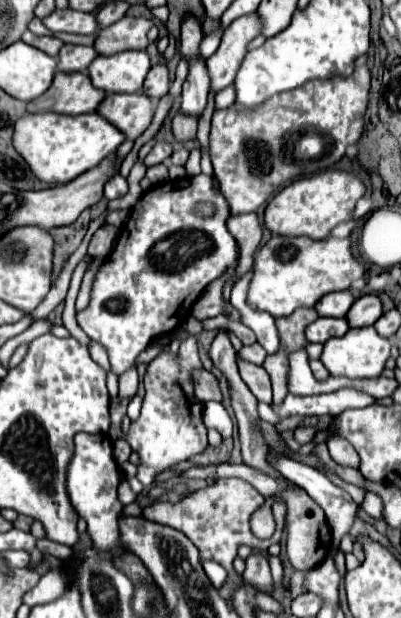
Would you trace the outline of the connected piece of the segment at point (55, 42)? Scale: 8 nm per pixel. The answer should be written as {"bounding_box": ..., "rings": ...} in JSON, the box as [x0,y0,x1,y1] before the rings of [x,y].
{"bounding_box":[22,30,64,56],"rings":[[[26,30],[26,32],[22,34],[22,40],[24,40],[26,44],[30,44],[30,46],[34,46],[34,48],[46,52],[46,54],[50,54],[50,56],[58,56],[58,52],[60,52],[60,48],[62,48],[62,44],[64,44],[62,40],[58,40],[58,38],[54,38],[54,36],[36,36],[36,34],[32,34],[30,30]]]}

